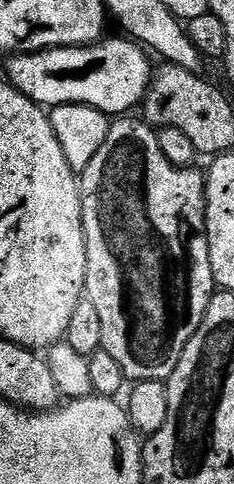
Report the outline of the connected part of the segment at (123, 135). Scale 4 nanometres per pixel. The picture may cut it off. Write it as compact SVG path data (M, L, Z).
M121 116L110 125L107 140L103 140L103 148L99 148L99 152L95 152L95 157L91 159L91 164L87 164L87 168L80 171L79 181L81 183L81 219L87 244L84 297L95 304L96 312L100 317L101 349L111 352L111 357L119 364L119 368L123 368L126 379L133 382L147 380L165 382L171 376L171 372L175 372L175 364L179 364L179 356L183 356L183 348L187 348L191 336L195 336L199 324L203 324L203 316L207 316L207 308L215 293L211 252L205 231L205 174L197 171L197 168L171 164L171 160L167 160L167 156L163 156L159 148L157 130L154 127L144 120L136 122L133 116Z

